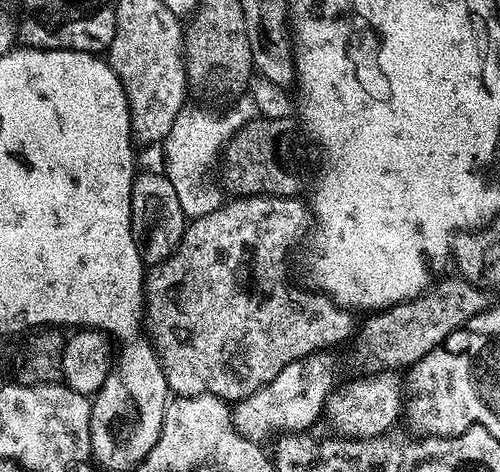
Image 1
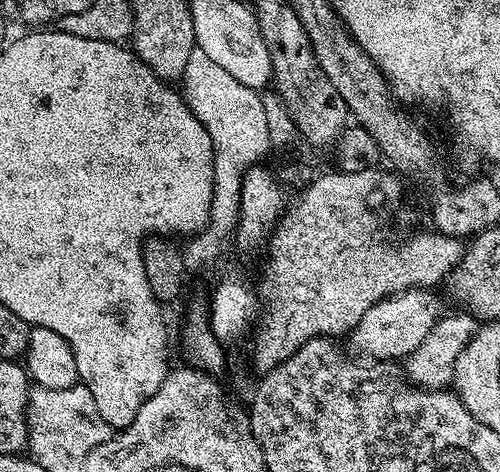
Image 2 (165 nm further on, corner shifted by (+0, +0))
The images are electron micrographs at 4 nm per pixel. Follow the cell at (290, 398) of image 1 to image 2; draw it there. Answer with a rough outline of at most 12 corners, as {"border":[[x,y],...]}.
{"border":[[427,288],[379,300],[353,354],[403,361],[442,315]]}

